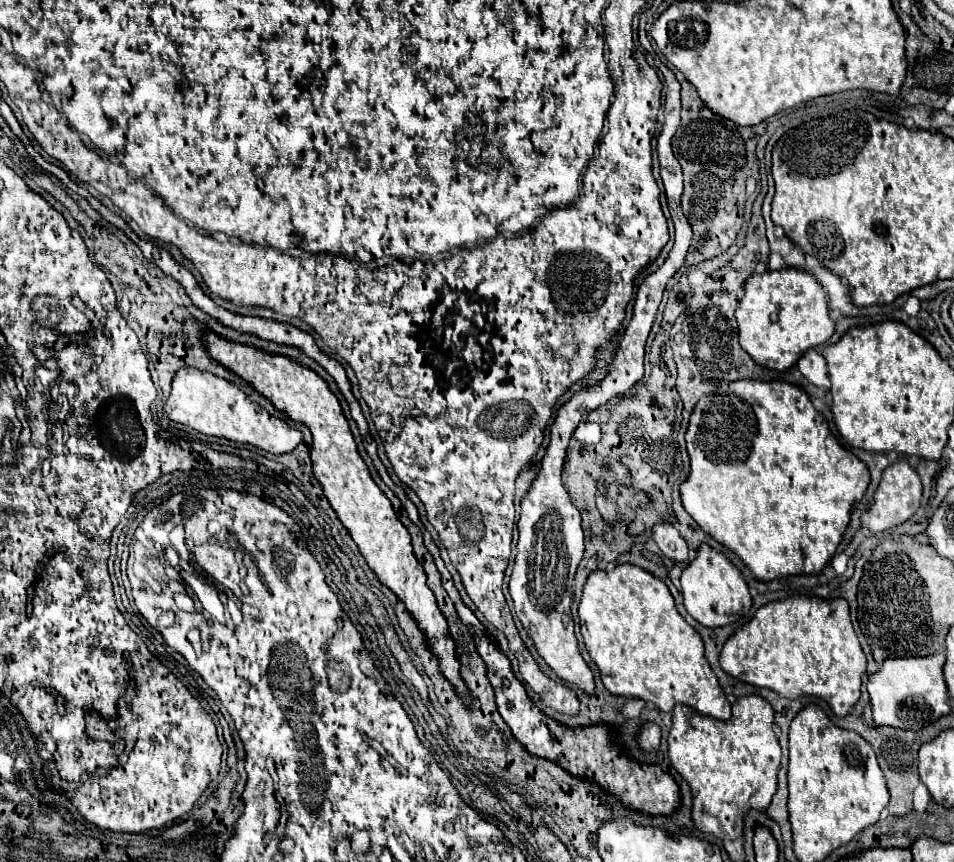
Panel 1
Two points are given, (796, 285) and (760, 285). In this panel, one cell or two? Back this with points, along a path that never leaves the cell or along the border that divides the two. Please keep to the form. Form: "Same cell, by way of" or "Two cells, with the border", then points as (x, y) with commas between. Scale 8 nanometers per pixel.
Same cell, by way of (788, 277)

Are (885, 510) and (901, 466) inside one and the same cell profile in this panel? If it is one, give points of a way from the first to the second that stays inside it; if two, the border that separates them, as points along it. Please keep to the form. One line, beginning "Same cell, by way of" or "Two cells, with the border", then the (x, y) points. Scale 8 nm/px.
Same cell, by way of (897, 489)

